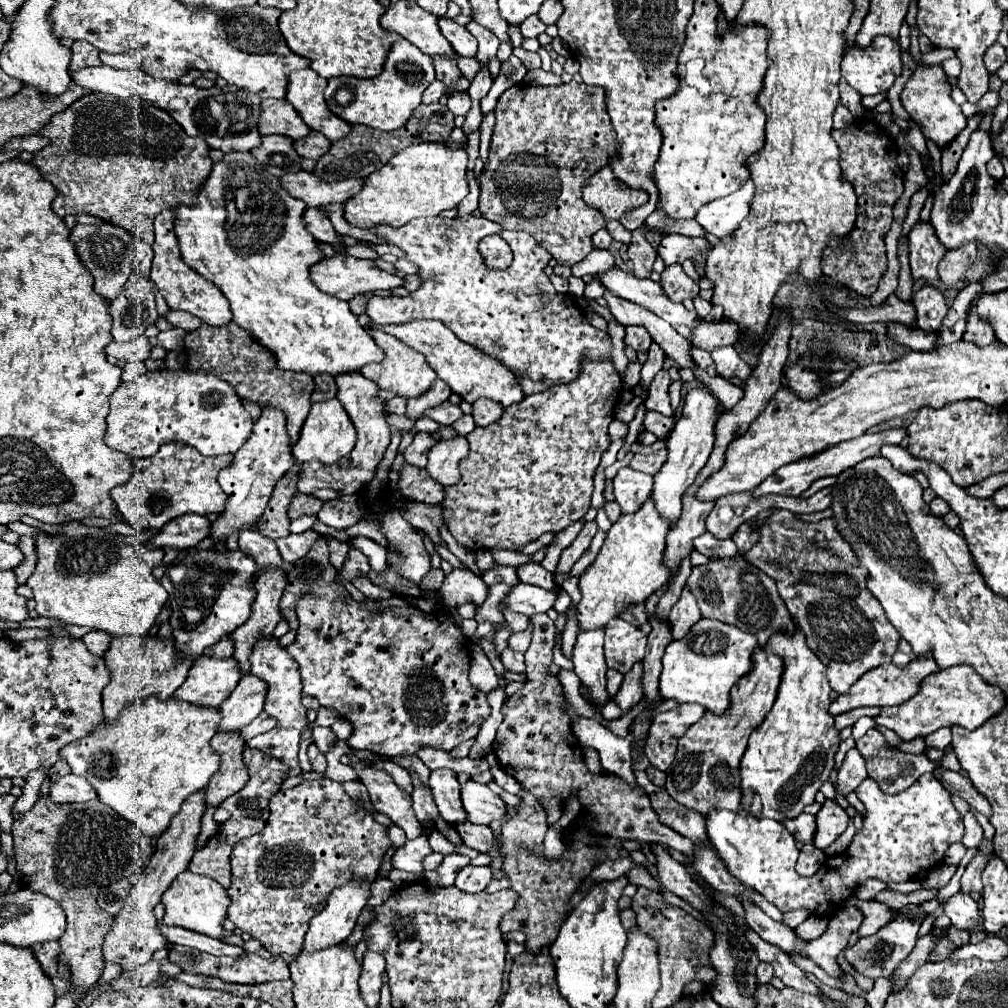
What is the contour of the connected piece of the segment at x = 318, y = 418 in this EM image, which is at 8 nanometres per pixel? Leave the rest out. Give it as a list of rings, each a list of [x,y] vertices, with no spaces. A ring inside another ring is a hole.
[[[330,399],[324,403],[314,403],[304,425],[302,425],[302,433],[300,439],[296,443],[296,447],[292,449],[292,455],[298,461],[304,459],[316,459],[322,465],[332,465],[336,461],[340,461],[344,455],[348,455],[356,445],[356,427],[352,425],[348,413],[344,411],[344,407],[340,405],[338,399]]]

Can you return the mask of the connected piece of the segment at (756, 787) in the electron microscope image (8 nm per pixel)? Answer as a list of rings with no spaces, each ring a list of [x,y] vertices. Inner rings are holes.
[[[798,629],[792,637],[778,633],[768,641],[766,649],[780,655],[786,669],[776,703],[764,723],[752,731],[740,763],[742,807],[748,811],[752,799],[758,795],[762,799],[762,817],[782,823],[798,817],[804,807],[814,803],[822,783],[830,777],[840,735],[834,727],[834,717],[828,713],[832,689],[824,663],[810,651],[804,635]]]

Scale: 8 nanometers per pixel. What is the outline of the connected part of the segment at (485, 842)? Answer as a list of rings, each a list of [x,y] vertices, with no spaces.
[[[464,821],[464,823],[456,823],[454,825],[456,827],[456,831],[460,833],[460,837],[462,837],[462,841],[468,845],[468,847],[472,847],[472,849],[476,849],[476,851],[480,851],[480,853],[486,853],[486,851],[490,851],[492,847],[494,847],[494,833],[492,833],[492,829],[490,827],[486,827],[486,825],[476,825],[476,823],[470,823],[470,821]]]

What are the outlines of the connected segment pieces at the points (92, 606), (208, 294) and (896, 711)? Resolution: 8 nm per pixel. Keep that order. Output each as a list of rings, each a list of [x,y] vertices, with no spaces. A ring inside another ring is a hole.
[[[78,521],[66,523],[60,533],[54,537],[36,537],[36,553],[38,563],[36,571],[28,577],[26,585],[34,591],[36,611],[40,617],[60,619],[64,623],[86,625],[90,629],[106,631],[110,635],[136,635],[146,637],[148,631],[154,627],[156,617],[160,615],[164,601],[168,599],[166,589],[154,575],[156,567],[164,565],[164,551],[148,551],[142,545],[124,543],[114,533],[100,531],[98,527],[86,527]]]
[[[168,209],[162,211],[162,213],[158,213],[158,217],[154,219],[156,241],[152,245],[154,259],[152,259],[152,275],[150,275],[150,279],[158,287],[158,293],[166,299],[166,303],[168,303],[170,309],[180,309],[180,311],[192,313],[202,323],[212,325],[212,327],[228,325],[232,321],[228,299],[222,295],[222,291],[214,283],[210,283],[204,277],[200,277],[196,271],[192,271],[182,261],[182,257],[180,257],[180,245],[178,245],[178,237],[176,237],[174,225],[176,225],[176,215],[174,215],[174,211],[168,211]]]
[[[956,665],[924,677],[914,697],[896,707],[882,707],[880,713],[874,717],[874,721],[876,725],[896,731],[902,739],[908,741],[918,735],[926,737],[928,733],[940,727],[952,727],[952,725],[962,725],[968,731],[974,731],[986,719],[1000,713],[1002,707],[1004,707],[1004,693],[998,687],[986,685],[986,681],[978,673],[974,673],[968,665]]]

